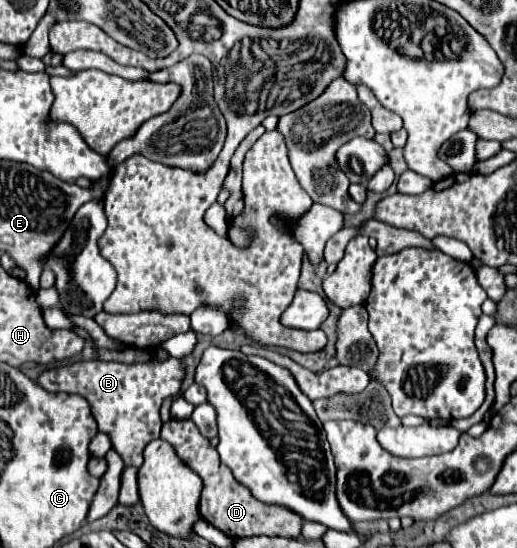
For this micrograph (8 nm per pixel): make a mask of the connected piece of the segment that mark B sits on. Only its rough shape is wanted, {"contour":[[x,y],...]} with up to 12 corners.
{"contour":[[183,359],[77,361],[35,381],[87,399],[99,433],[141,467]]}

